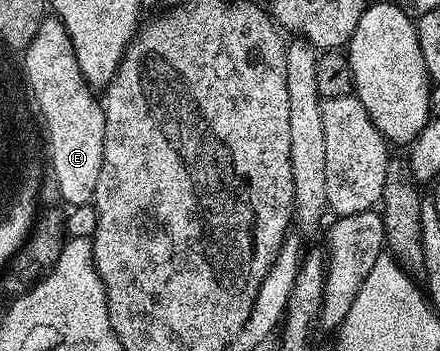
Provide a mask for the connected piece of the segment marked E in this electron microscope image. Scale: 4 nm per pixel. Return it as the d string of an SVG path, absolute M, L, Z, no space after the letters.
M44 19L41 27L37 31L37 35L27 44L25 52L22 54L21 60L26 69L26 84L29 86L30 92L33 94L35 100L38 102L38 110L41 114L42 120L45 122L45 149L49 154L51 152L51 169L49 165L49 173L55 176L55 185L59 188L59 193L68 201L68 206L74 207L76 205L88 204L94 198L95 188L97 187L97 175L101 175L101 163L103 162L103 144L105 143L105 115L103 114L103 106L100 98L93 92L87 80L83 77L81 67L77 63L77 55L73 51L73 43L69 39L69 35L65 31L65 27L57 19Z

